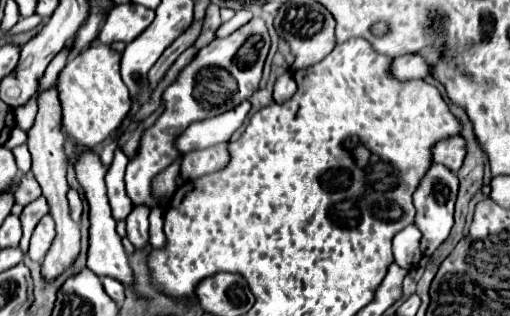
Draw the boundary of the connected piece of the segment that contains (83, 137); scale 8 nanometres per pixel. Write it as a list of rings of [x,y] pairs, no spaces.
[[[94,44],[72,58],[58,76],[56,88],[62,102],[64,134],[82,146],[94,148],[108,140],[132,106],[128,88],[120,78],[120,58],[122,54],[118,50],[106,44]]]

